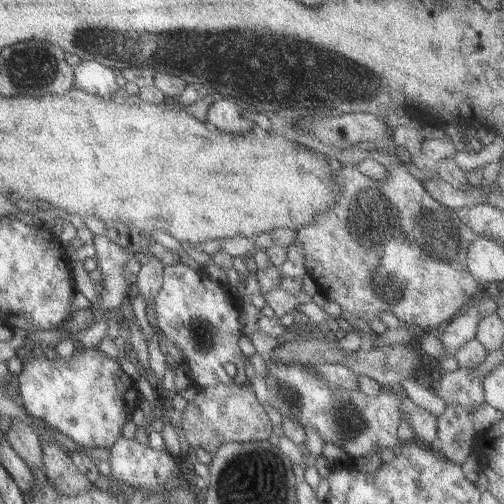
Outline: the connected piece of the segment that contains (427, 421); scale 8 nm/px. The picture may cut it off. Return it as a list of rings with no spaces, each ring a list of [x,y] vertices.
[[[406,396],[400,402],[400,417],[408,422],[414,433],[414,439],[434,447],[436,442],[437,417],[415,406]]]

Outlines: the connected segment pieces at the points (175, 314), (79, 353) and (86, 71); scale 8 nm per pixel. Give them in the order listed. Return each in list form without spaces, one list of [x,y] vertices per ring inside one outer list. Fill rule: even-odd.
[[[176,262],[173,266],[165,266],[162,269],[162,284],[152,302],[157,321],[155,324],[161,331],[161,337],[175,344],[185,356],[185,364],[189,368],[188,378],[194,388],[207,389],[218,383],[247,383],[244,376],[245,358],[238,348],[241,332],[237,318],[242,303],[237,302],[237,298],[225,290],[223,285],[211,281],[202,269],[191,270],[186,265]]]
[[[79,346],[73,350],[73,354],[69,358],[51,358],[48,360],[41,355],[29,355],[31,352],[29,350],[24,351],[23,349],[17,353],[19,355],[22,352],[21,358],[21,372],[16,376],[18,382],[18,394],[20,395],[20,402],[24,410],[31,416],[34,416],[36,419],[41,419],[45,424],[49,425],[53,430],[57,430],[63,433],[67,438],[73,440],[75,444],[79,447],[92,447],[92,448],[103,448],[109,449],[116,441],[117,438],[121,437],[122,426],[131,419],[132,413],[137,410],[139,393],[136,388],[135,382],[127,374],[123,373],[120,367],[118,366],[118,360],[113,360],[113,358],[107,358],[98,348],[94,346],[87,348],[87,346]]]
[[[81,59],[72,69],[72,76],[72,89],[80,89],[101,98],[111,98],[118,88],[113,70],[95,60]]]

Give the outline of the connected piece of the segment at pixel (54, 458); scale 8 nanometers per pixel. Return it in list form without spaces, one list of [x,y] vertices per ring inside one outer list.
[[[40,442],[42,470],[48,482],[63,495],[75,495],[91,486],[86,476],[81,475],[69,456],[58,445]]]

